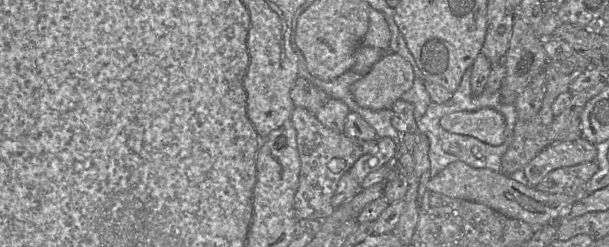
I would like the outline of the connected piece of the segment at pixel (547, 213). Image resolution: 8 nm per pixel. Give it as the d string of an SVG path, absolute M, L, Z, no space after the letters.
M455 161L431 177L426 184L429 191L440 193L450 198L462 199L485 206L502 215L521 220L533 227L542 227L558 222L563 214L575 201L565 194L548 194L520 184L509 176L490 169L476 169L464 162Z

